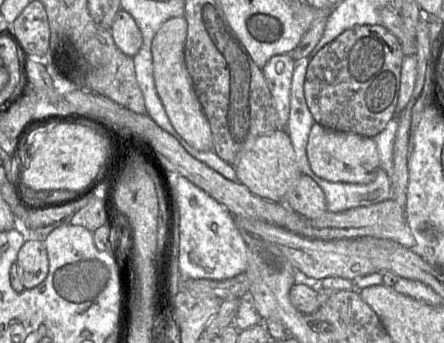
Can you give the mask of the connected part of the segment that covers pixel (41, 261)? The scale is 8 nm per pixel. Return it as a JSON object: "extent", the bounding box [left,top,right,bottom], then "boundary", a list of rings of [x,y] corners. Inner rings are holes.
{"extent":[16,240,49,289],"boundary":[[[26,240],[20,248],[16,264],[25,289],[42,283],[48,275],[49,261],[44,241]]]}

